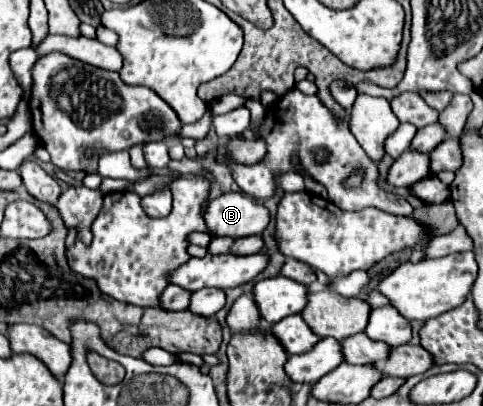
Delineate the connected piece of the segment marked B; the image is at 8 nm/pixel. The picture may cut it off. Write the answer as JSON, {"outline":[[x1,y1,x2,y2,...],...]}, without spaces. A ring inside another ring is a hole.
{"outline":[[221,194,217,200,209,202,203,218,213,238,243,238,261,234,269,224,267,208,255,198,243,194]]}

